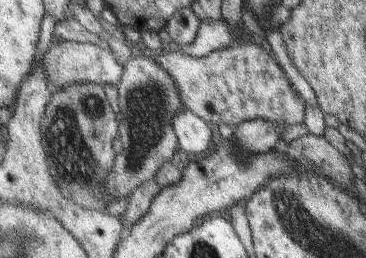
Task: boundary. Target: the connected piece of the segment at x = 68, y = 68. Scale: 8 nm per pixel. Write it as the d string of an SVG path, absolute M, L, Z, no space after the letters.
M58 41L53 43L44 57L45 76L52 93L56 90L66 90L74 84L98 84L99 86L110 84L118 89L125 70L114 59L114 53L110 51L110 48L90 43Z

